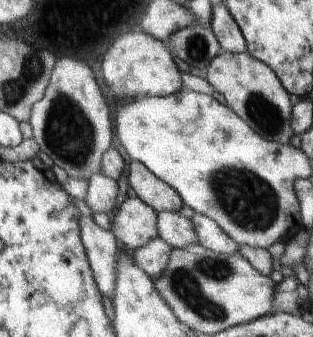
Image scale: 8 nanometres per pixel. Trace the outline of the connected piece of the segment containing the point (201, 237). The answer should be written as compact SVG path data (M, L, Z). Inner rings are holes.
M195 212L191 216L190 222L194 227L198 245L223 255L239 254L239 245L221 230L215 220Z

